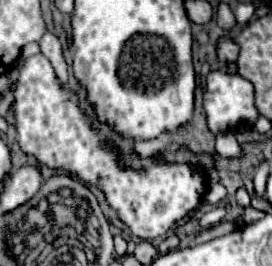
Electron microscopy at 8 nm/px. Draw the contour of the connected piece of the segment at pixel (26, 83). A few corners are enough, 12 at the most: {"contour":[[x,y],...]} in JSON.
{"contour":[[38,53],[18,71],[20,149],[106,193],[140,239],[200,205],[188,163],[124,169]]}

